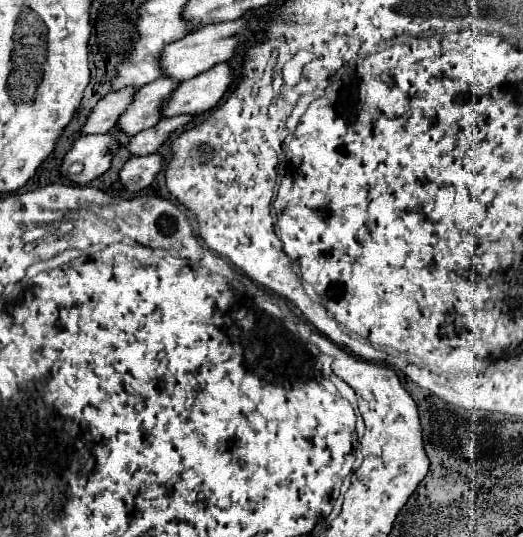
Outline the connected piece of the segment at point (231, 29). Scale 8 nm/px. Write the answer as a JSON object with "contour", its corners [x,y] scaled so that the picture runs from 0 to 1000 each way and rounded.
{"contour":[[[449,37],[449,41],[426,41],[426,45],[403,45],[403,48],[392,48],[388,56],[380,60],[369,60],[346,74],[335,74],[327,78],[323,86],[312,89],[308,97],[308,108],[304,108],[304,127],[312,134],[315,145],[331,145],[338,153],[350,153],[350,149],[365,149],[388,134],[396,134],[403,123],[419,119],[419,115],[434,115],[449,89],[480,67],[480,56],[472,52],[472,41],[468,37]]]}

